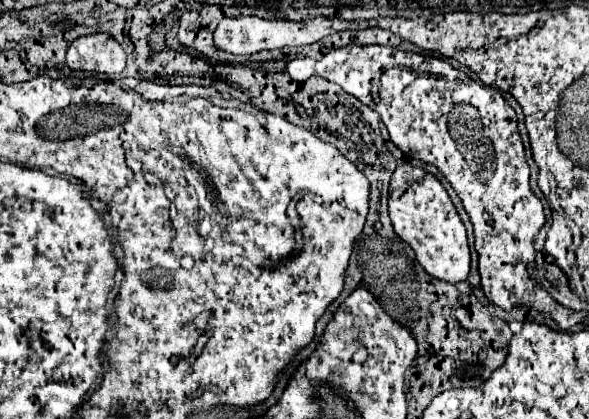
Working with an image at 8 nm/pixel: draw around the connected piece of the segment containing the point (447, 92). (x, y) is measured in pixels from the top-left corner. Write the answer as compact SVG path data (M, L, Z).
M348 45L348 47L334 49L316 63L316 73L340 85L346 93L354 95L368 107L372 107L370 101L376 103L376 97L380 97L380 103L372 107L376 111L420 111L420 101L426 101L426 111L412 113L406 121L400 115L390 115L390 117L382 115L384 125L390 131L390 139L404 155L438 167L438 171L448 179L448 183L464 203L464 209L470 215L470 221L474 225L474 237L476 237L474 247L480 257L482 291L486 293L490 303L504 311L510 311L514 307L528 307L542 315L548 315L546 305L558 305L558 303L550 299L550 294L544 288L534 289L534 282L528 277L528 269L524 265L534 255L532 241L542 229L542 225L546 223L546 217L540 199L532 193L528 183L530 167L524 157L524 145L518 133L516 111L502 97L502 93L494 87L486 87L478 81L472 81L468 73L452 67L450 63L438 57L428 57L422 53L400 51L382 45Z

